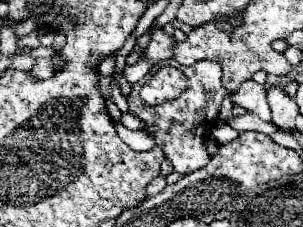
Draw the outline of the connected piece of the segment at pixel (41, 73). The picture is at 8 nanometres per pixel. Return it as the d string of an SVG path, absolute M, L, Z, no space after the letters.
M38 58L38 64L34 66L34 70L32 70L32 76L34 78L38 78L38 80L46 80L46 78L50 78L50 76L54 76L54 70L48 66L48 58Z

